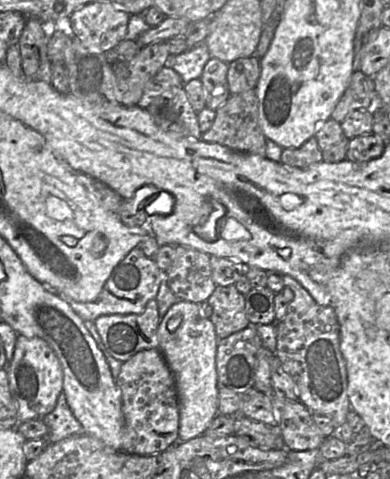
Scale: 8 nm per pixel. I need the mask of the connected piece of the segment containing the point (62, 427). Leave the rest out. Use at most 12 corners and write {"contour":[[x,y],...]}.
{"contour":[[63,392],[42,421],[47,444],[84,433]]}

